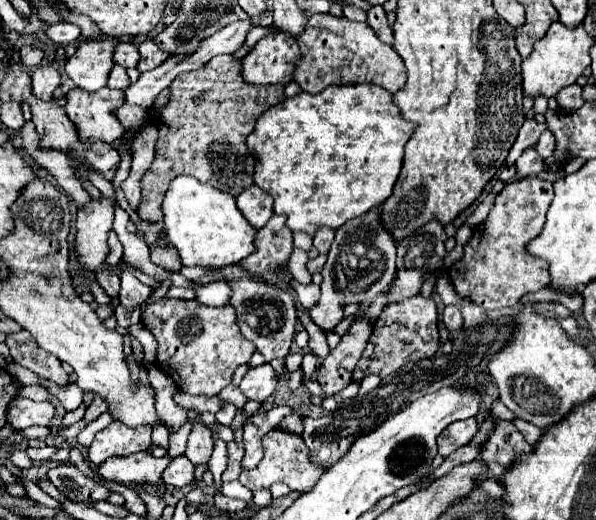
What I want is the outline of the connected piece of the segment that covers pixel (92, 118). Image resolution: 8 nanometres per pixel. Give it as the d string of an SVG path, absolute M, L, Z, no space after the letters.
M72 88L66 94L68 104L64 106L68 118L76 124L82 140L102 140L112 144L116 138L124 134L114 110L124 104L124 92L102 88L100 92L84 92L80 88Z

